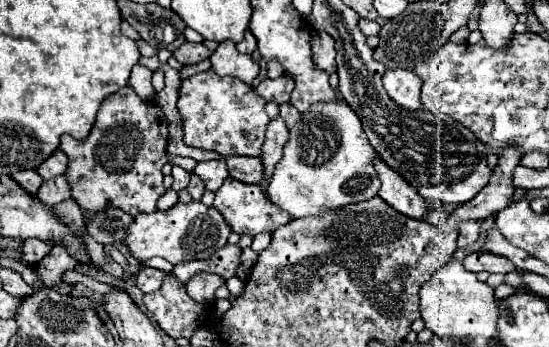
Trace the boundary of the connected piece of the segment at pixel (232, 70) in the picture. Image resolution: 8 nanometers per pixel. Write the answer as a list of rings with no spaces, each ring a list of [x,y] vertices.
[[[224,41],[218,45],[218,49],[210,57],[214,71],[220,77],[236,77],[248,85],[252,85],[254,77],[258,75],[260,67],[252,61],[250,55],[242,55],[236,49],[236,43]]]

